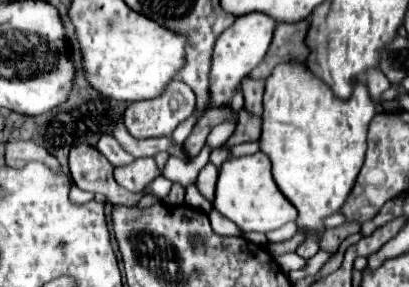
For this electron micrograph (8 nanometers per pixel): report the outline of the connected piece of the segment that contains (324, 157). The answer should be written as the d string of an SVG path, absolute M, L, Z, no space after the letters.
M283 62L267 78L259 146L271 158L279 190L299 210L297 226L301 230L323 232L323 218L343 206L363 166L367 126L375 114L377 106L365 84L357 84L349 100L337 100L333 90L321 84L303 62Z

